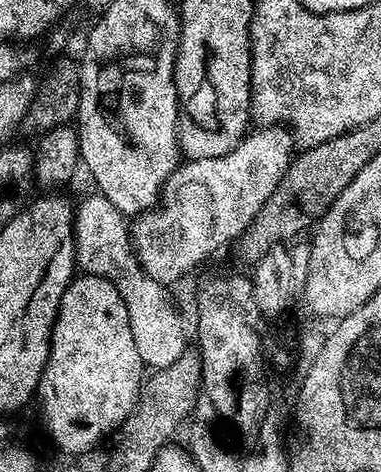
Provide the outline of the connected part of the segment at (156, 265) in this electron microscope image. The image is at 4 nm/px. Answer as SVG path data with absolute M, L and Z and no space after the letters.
M269 124L255 130L242 138L227 156L194 162L182 161L165 181L159 195L159 204L132 219L131 243L137 261L157 282L177 282L184 274L191 273L197 262L215 253L220 246L225 246L228 242L236 243L241 231L253 223L259 208L267 204L271 192L275 192L275 188L283 180L286 168L295 157L295 143L290 131L281 124Z

